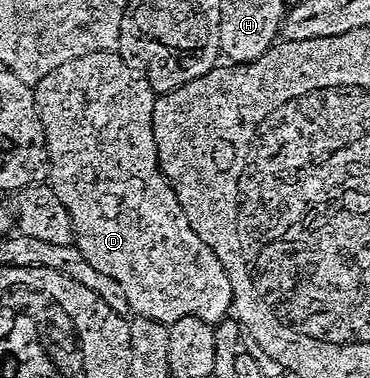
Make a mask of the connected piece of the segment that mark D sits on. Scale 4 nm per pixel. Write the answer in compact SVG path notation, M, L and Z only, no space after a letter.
M117 51L98 52L84 54L83 57L61 63L50 74L40 78L38 84L33 85L33 90L40 122L44 126L44 134L46 135L46 149L50 155L48 183L56 194L56 198L60 198L60 202L64 202L64 208L68 210L68 214L72 218L76 246L84 254L84 258L88 258L88 262L92 262L92 266L96 266L96 270L101 270L103 274L108 274L108 278L116 278L116 282L120 282L121 288L124 289L124 295L128 298L130 312L134 316L152 318L167 326L176 323L180 318L188 318L189 316L195 316L212 325L227 319L231 315L234 303L234 291L230 285L228 274L224 270L220 258L216 258L216 254L200 238L200 234L196 234L196 230L192 230L182 209L182 203L178 201L178 194L174 190L173 183L166 179L166 175L162 173L162 168L158 164L158 147L152 126L156 93L153 86L146 81L146 77L133 72Z

